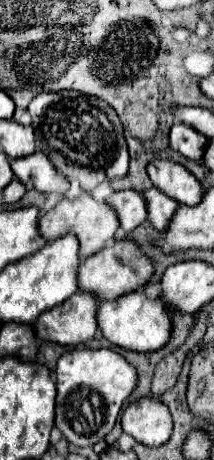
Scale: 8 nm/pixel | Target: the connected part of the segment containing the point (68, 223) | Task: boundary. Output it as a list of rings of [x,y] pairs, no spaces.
[[[83,193],[73,203],[63,199],[57,207],[47,211],[39,219],[39,231],[41,231],[41,237],[45,237],[47,243],[59,239],[61,235],[73,233],[77,237],[77,241],[79,241],[81,259],[87,259],[93,253],[101,251],[107,245],[107,241],[113,239],[113,233],[117,231],[117,227],[119,227],[119,221],[117,221],[117,215],[113,213],[113,209],[109,209],[109,205],[103,203],[103,201],[95,201],[89,193]]]

